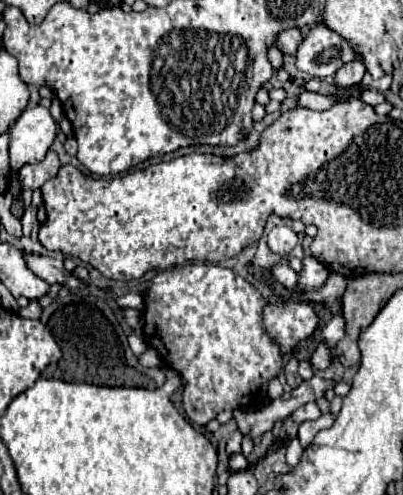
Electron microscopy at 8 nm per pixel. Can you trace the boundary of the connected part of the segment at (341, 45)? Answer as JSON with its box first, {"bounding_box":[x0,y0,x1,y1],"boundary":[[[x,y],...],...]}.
{"bounding_box":[295,25,359,79],"boundary":[[[313,25],[309,33],[303,35],[295,53],[297,69],[321,79],[327,75],[335,75],[335,71],[343,63],[355,59],[359,57],[355,55],[355,51],[351,51],[351,45],[323,25]]]}

